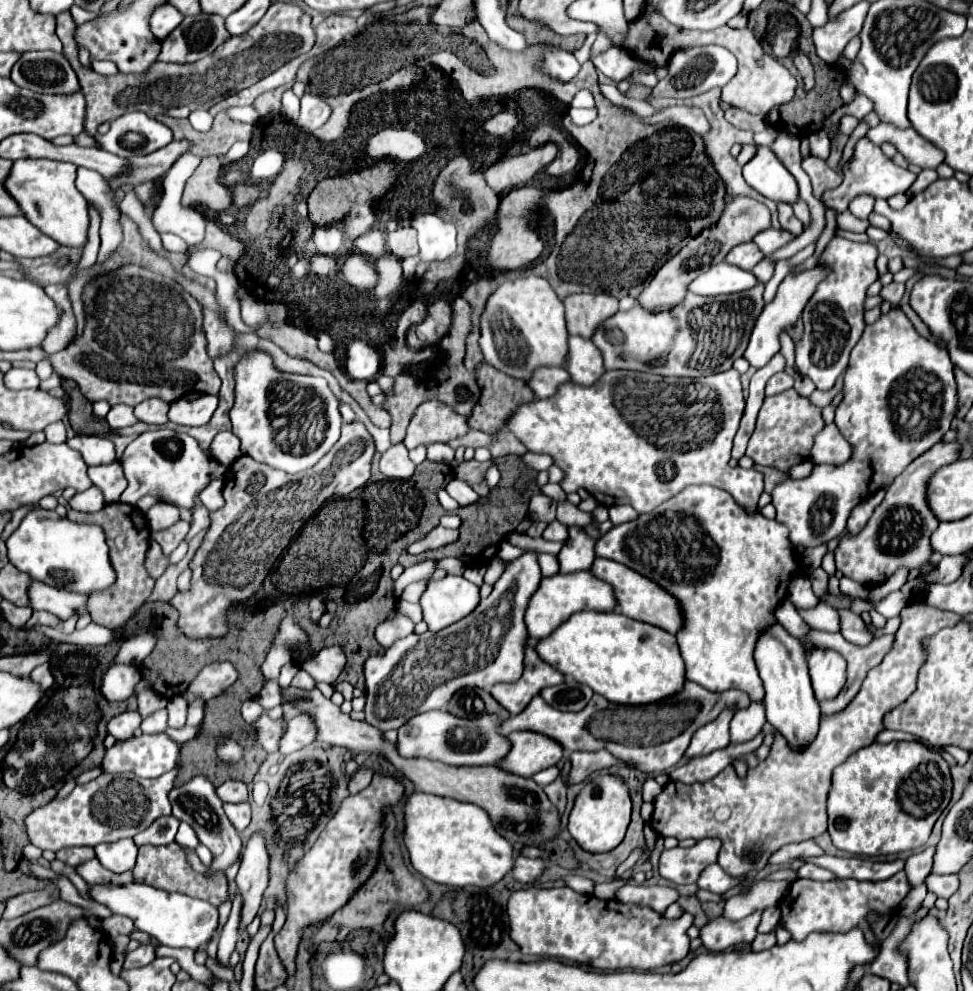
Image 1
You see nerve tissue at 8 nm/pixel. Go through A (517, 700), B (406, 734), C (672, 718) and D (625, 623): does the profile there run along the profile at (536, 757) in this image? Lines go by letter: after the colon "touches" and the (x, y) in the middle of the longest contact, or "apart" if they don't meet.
A: apart
B: touches (508, 751)
C: touches (542, 734)
D: apart

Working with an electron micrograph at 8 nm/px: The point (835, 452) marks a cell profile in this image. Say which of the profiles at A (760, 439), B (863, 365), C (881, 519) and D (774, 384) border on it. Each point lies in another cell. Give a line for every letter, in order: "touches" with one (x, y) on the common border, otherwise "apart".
A: touches (812, 440)
B: touches (847, 441)
C: apart
D: apart

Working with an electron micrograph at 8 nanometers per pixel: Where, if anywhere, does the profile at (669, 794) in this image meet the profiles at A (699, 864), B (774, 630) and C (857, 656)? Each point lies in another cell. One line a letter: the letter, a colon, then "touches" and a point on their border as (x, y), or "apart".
A: touches (719, 841)
B: touches (808, 743)
C: touches (863, 680)

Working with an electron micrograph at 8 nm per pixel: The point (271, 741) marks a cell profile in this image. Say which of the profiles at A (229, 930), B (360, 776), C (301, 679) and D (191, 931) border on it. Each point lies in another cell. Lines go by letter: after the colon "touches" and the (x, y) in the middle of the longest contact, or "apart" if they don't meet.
A: apart
B: apart
C: apart
D: apart

